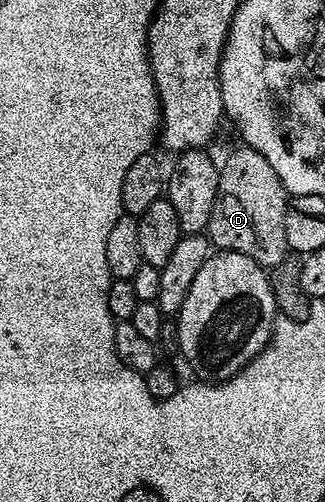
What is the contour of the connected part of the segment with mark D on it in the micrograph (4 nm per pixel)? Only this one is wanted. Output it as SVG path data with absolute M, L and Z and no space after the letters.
M240 145L219 164L218 193L214 213L210 213L207 236L213 248L233 251L250 257L265 269L278 266L289 258L286 241L286 209L290 202L288 190L282 185L278 173L252 147Z

